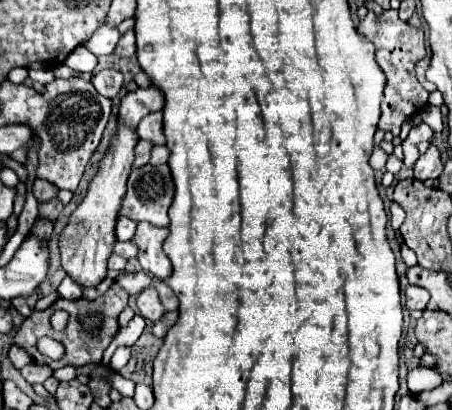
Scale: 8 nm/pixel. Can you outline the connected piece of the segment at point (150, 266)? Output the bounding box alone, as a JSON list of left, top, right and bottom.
[132,223,172,279]

